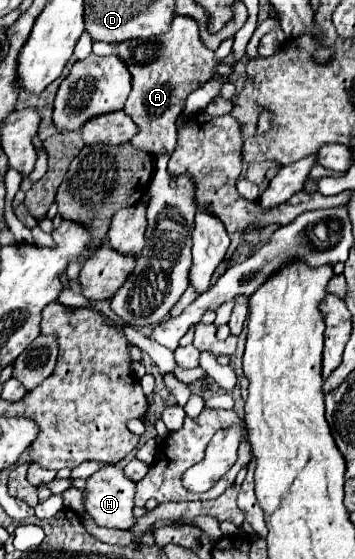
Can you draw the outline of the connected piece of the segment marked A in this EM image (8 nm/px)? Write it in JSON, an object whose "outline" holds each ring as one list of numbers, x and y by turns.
{"outline":[[175,16,171,30,153,38,133,38,117,46,117,54,127,62,133,76,133,90,125,104,125,112,133,118,139,132,129,140,135,148,153,154,171,154,177,144,175,122,185,110,187,96,209,82,219,64,231,64,235,54,231,52,223,60,215,60,215,52,209,50,199,38,199,26,193,18]]}

